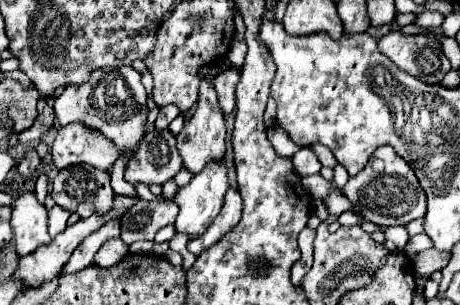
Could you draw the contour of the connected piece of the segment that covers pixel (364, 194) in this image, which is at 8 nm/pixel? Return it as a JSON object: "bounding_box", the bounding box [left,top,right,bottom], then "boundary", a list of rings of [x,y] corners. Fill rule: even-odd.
{"bounding_box":[344,146,426,226],"boundary":[[[380,146],[368,160],[362,172],[352,176],[344,188],[344,196],[352,202],[352,212],[380,226],[400,226],[426,214],[426,194],[418,184],[412,168],[402,160],[392,146]]]}

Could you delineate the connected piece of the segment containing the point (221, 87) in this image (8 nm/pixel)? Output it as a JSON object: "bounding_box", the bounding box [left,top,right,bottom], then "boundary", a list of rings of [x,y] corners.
{"bounding_box":[214,68,240,116],"boundary":[[[230,68],[226,72],[220,72],[214,80],[214,88],[218,94],[218,104],[224,116],[228,116],[234,108],[236,108],[236,98],[234,98],[234,88],[236,88],[236,80],[240,78],[240,70],[238,68]]]}

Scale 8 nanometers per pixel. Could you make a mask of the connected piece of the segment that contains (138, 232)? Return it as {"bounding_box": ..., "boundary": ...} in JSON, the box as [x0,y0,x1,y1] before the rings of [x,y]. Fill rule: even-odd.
{"bounding_box":[122,200,176,246],"boundary":[[[138,200],[132,206],[132,218],[122,218],[122,240],[130,246],[136,240],[154,240],[156,232],[176,220],[172,200]]]}

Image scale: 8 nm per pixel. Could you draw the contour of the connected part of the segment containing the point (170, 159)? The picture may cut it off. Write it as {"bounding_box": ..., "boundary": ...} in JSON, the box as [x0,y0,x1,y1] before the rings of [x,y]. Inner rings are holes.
{"bounding_box":[124,126,180,184],"boundary":[[[154,126],[148,128],[148,136],[144,136],[144,144],[140,144],[140,152],[128,164],[124,178],[130,184],[164,184],[172,180],[180,172],[180,154],[176,148],[176,138],[172,132],[158,132]]]}

